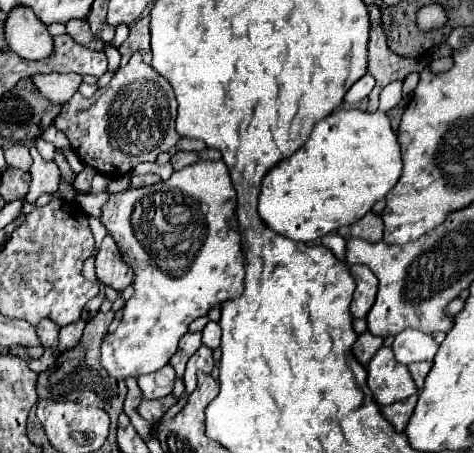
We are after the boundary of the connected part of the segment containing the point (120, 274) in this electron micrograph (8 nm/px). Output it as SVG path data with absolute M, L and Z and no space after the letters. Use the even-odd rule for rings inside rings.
M110 236L104 238L96 254L96 276L104 284L110 284L114 290L124 290L134 282L134 272L130 266L126 266L122 250L118 250L118 244L114 244Z

